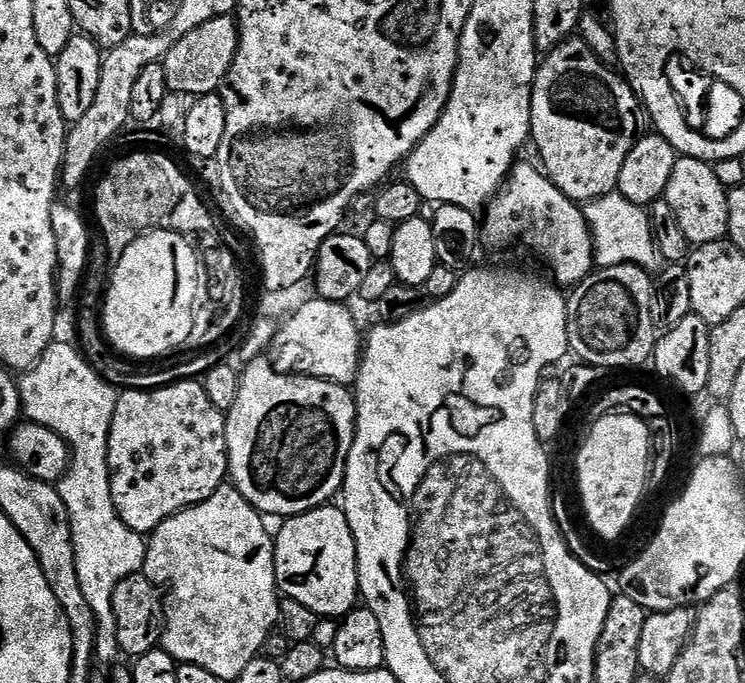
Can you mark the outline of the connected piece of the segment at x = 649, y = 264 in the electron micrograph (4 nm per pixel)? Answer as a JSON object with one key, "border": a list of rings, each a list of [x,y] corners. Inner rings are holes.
{"border":[[[623,194],[603,196],[600,200],[587,205],[586,215],[592,226],[593,235],[599,246],[598,260],[604,268],[613,268],[619,264],[639,264],[642,268],[655,269],[658,261],[658,236],[652,232],[652,224],[643,207],[635,204]]]}

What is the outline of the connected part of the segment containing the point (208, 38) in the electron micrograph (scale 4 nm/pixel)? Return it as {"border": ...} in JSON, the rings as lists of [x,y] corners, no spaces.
{"border":[[[221,14],[211,19],[210,22],[206,22],[202,27],[196,28],[195,31],[189,32],[184,37],[181,37],[175,43],[174,53],[171,53],[163,63],[165,73],[165,85],[169,91],[180,91],[182,88],[184,91],[194,94],[193,97],[199,98],[201,96],[215,95],[220,86],[227,83],[227,80],[231,77],[231,70],[236,64],[237,52],[240,50],[240,20],[237,15],[234,14]]]}

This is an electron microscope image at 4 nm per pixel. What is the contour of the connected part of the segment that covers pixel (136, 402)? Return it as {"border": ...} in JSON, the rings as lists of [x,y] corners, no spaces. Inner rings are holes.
{"border":[[[185,378],[165,388],[128,388],[119,393],[110,441],[110,464],[114,469],[111,473],[112,493],[118,514],[131,532],[151,534],[166,522],[166,518],[209,500],[225,487],[228,460],[230,424],[225,409],[212,401],[201,381],[199,384]]]}

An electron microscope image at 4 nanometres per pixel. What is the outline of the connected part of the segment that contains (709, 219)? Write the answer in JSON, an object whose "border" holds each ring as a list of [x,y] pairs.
{"border":[[[680,156],[670,176],[670,186],[664,192],[664,200],[673,212],[674,222],[682,226],[688,243],[693,246],[709,244],[728,236],[728,192],[718,182],[715,167],[707,160],[693,156]]]}

